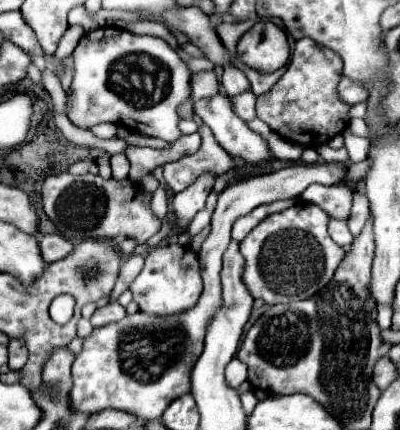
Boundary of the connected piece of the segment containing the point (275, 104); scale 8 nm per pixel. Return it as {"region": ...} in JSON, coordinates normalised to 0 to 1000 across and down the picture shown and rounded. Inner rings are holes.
{"region":[[[775,88],[740,98],[725,153],[705,181],[640,233],[640,265],[660,279],[680,307],[700,321],[770,340],[800,340],[830,326],[840,312],[855,312],[865,298],[865,274],[875,284],[875,242],[850,233],[845,191],[855,181],[855,135],[825,112],[795,107]]]}

